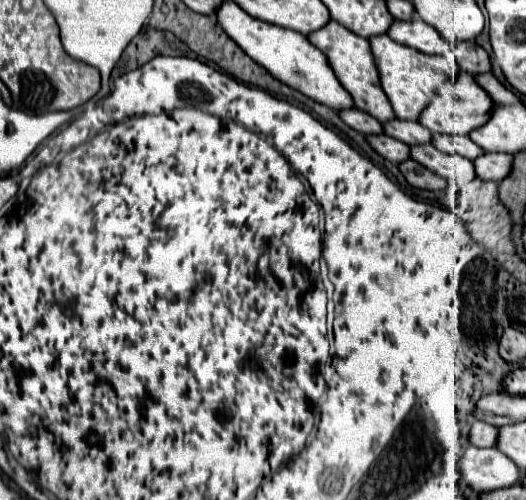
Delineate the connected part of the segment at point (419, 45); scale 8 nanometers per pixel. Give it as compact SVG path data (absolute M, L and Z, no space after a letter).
M413 18L409 22L395 20L391 30L387 32L395 42L409 46L423 54L447 54L451 52L451 44L427 22L421 18Z

